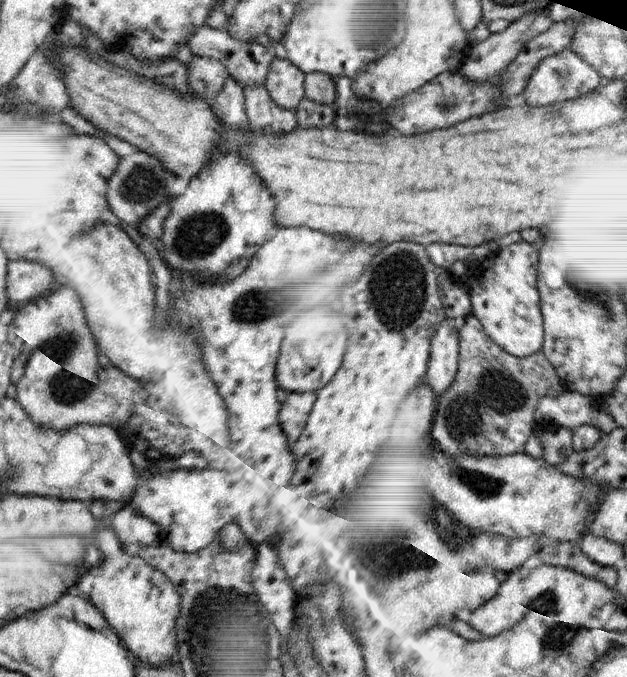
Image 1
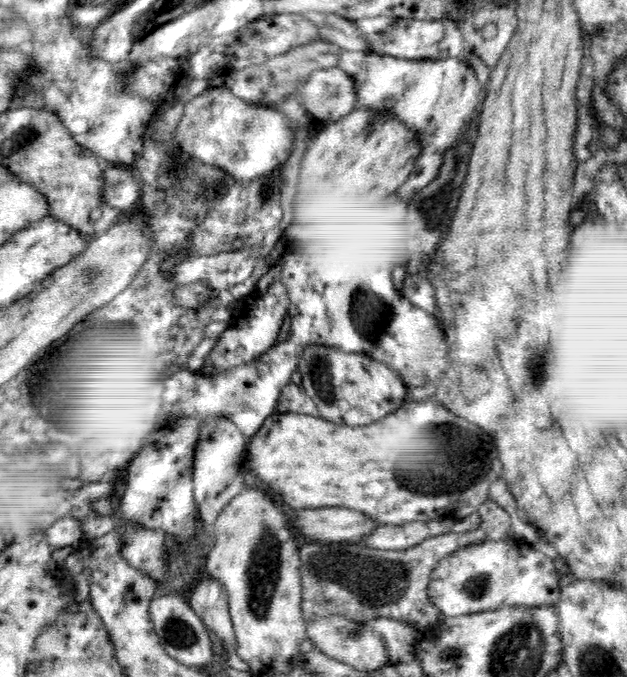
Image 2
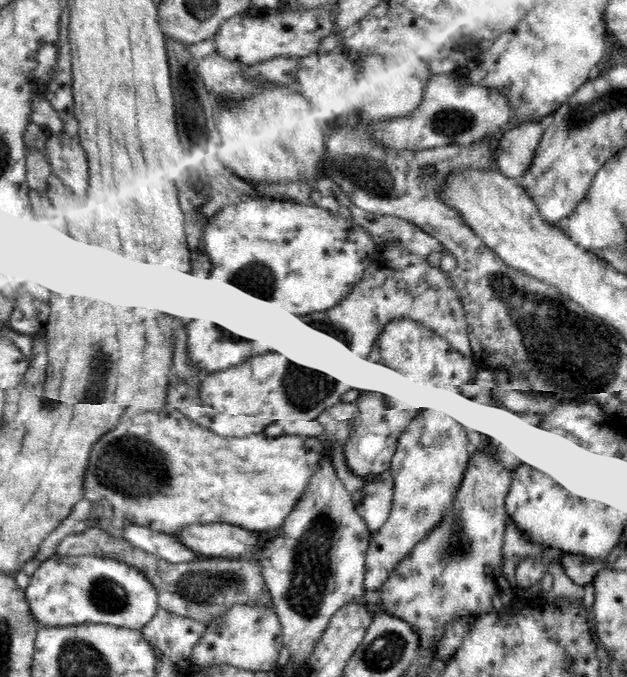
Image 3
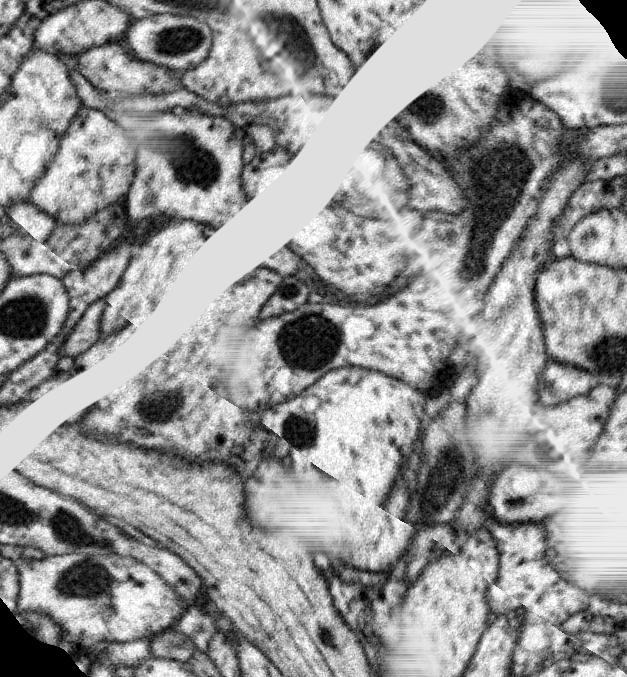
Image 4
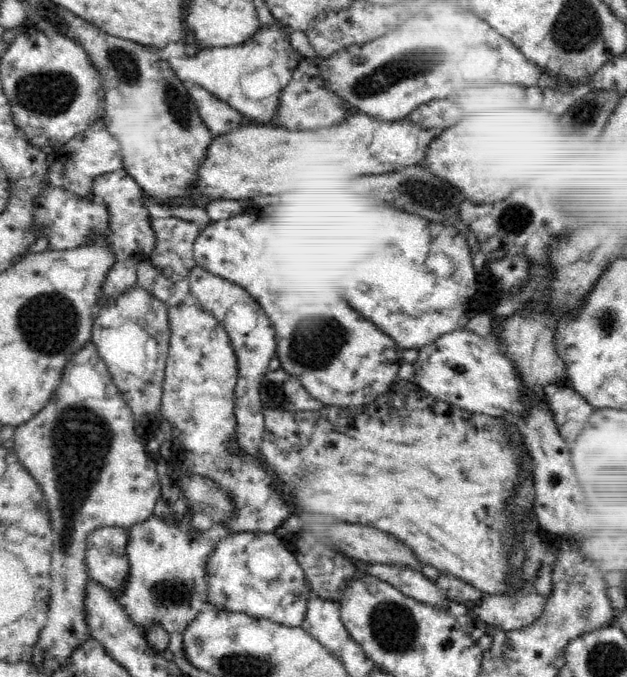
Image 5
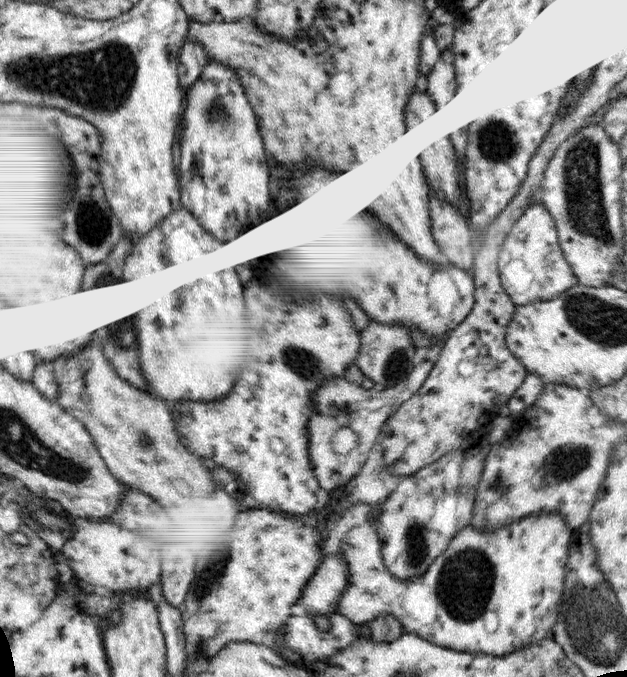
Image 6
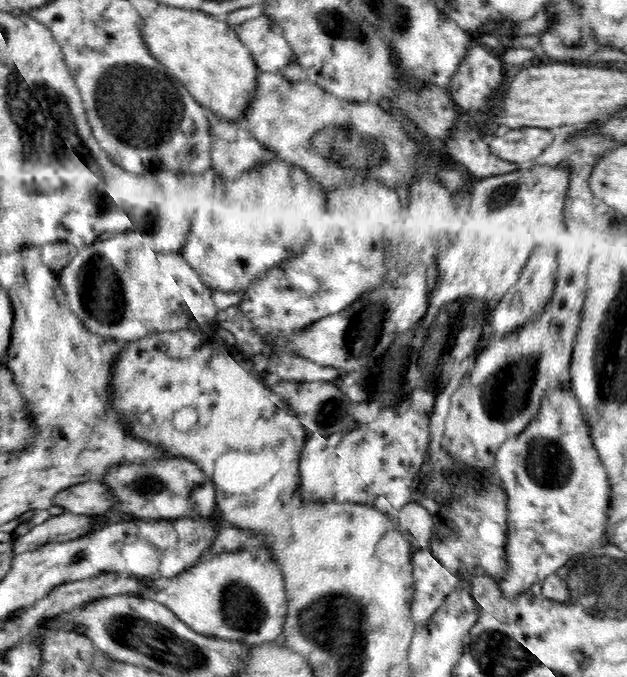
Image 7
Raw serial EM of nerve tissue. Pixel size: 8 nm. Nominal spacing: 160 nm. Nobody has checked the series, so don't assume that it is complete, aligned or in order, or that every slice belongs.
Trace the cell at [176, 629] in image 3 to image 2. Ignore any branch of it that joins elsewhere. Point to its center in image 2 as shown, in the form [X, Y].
[401, 638]

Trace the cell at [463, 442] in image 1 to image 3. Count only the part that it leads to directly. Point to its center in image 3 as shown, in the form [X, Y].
[201, 591]

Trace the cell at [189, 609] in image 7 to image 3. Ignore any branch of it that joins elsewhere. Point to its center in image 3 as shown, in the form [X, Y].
[248, 638]

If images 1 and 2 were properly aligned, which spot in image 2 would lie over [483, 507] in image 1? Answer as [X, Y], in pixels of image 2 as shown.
[245, 620]

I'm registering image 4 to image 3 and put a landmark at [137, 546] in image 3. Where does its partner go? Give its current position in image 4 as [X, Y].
[84, 326]

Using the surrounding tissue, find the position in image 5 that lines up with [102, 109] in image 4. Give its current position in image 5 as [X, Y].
[193, 593]

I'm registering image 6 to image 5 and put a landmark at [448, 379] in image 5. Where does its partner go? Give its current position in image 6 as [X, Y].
[244, 185]

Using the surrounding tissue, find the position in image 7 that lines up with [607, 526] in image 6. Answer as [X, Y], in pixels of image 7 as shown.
[545, 606]

